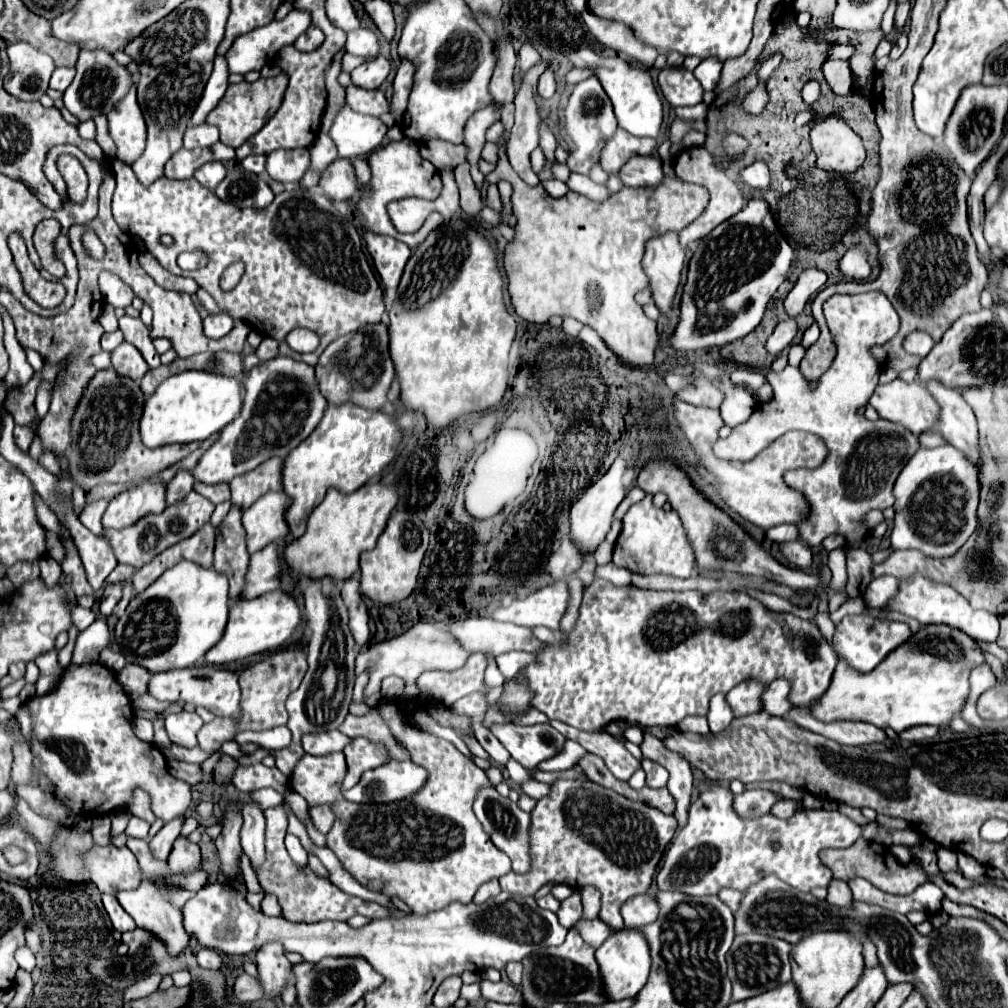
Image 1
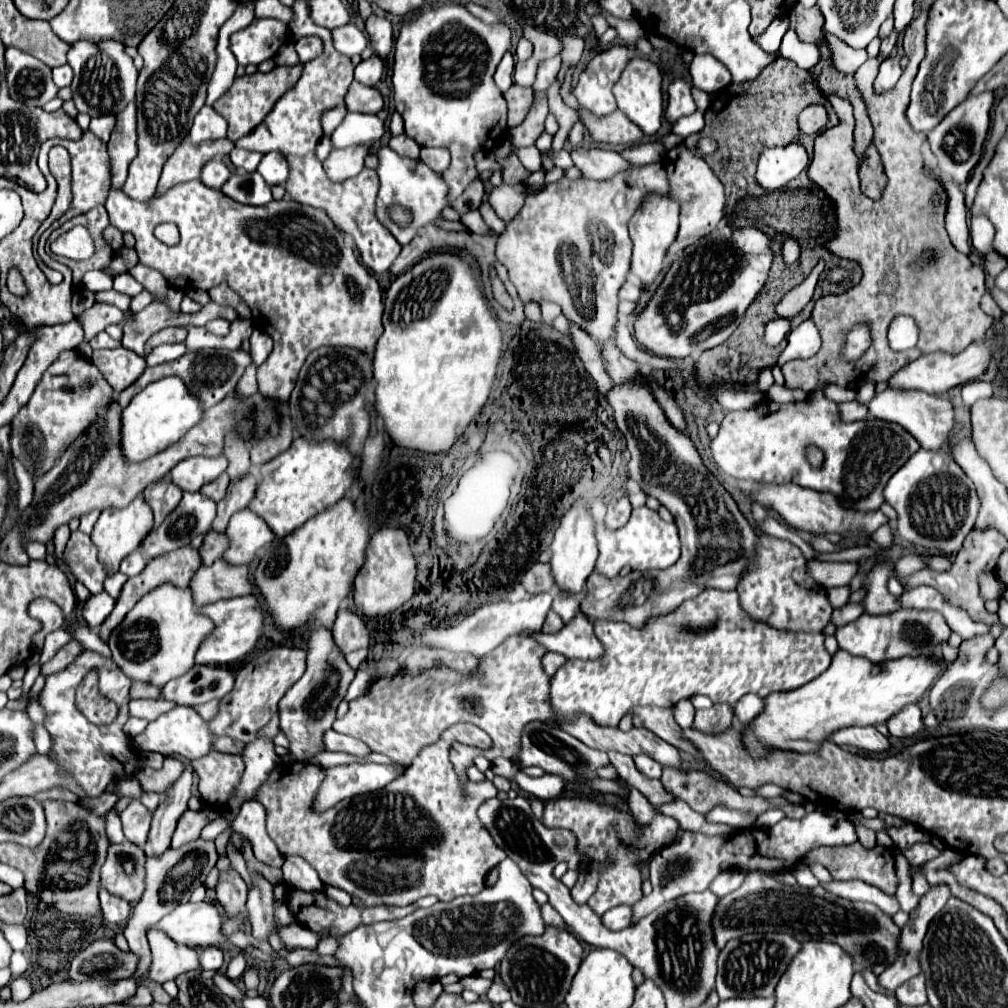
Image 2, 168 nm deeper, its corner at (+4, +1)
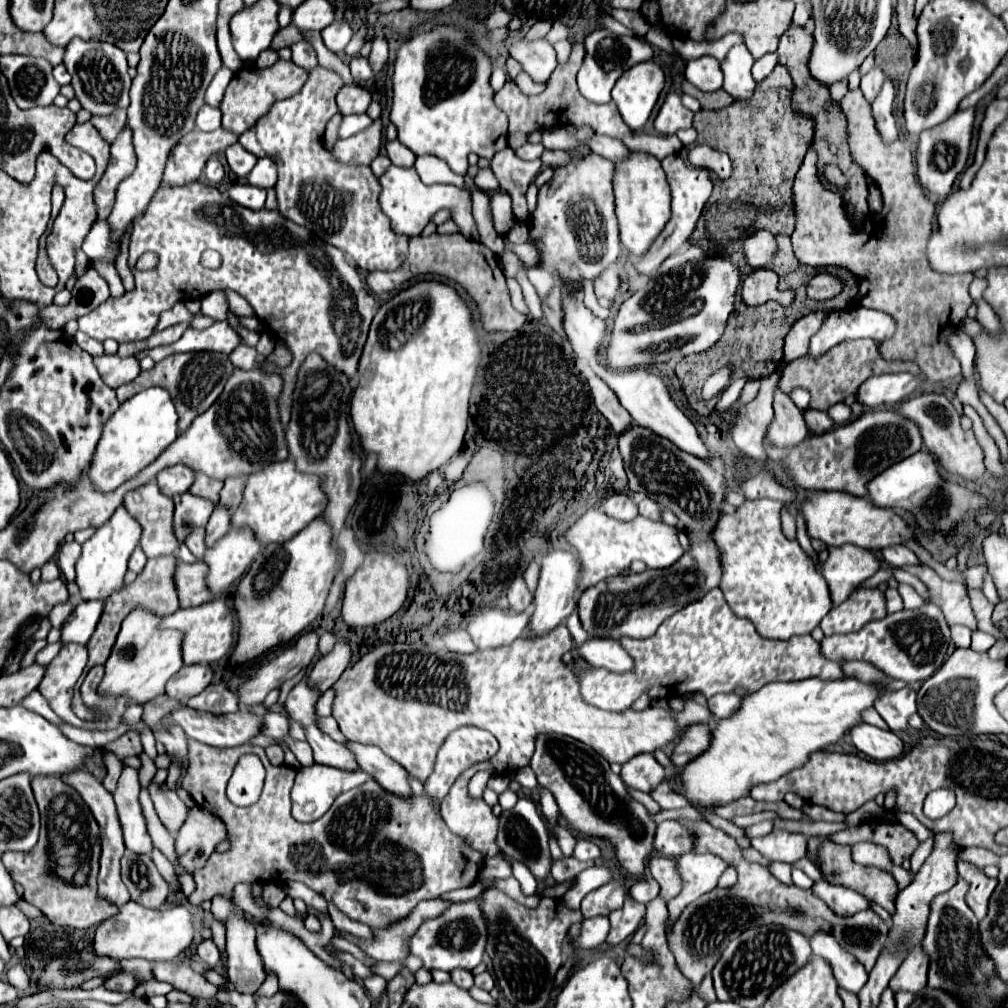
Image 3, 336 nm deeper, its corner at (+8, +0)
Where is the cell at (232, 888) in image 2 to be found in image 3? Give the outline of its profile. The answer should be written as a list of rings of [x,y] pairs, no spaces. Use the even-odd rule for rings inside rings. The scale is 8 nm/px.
[[[230,912],[226,922],[226,952],[228,952],[228,980],[238,992],[254,994],[266,974],[256,950],[256,930],[242,914]]]

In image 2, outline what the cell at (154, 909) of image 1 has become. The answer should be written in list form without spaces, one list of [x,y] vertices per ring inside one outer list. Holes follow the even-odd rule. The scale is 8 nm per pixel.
[[[150,929],[148,941],[152,949],[152,965],[146,979],[164,983],[168,979],[176,979],[180,973],[198,969],[198,953],[188,945],[176,945],[164,931]]]

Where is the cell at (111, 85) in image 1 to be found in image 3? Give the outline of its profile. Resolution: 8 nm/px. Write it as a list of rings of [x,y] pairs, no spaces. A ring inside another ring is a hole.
[[[74,38],[66,46],[64,64],[72,76],[72,86],[76,90],[76,98],[80,100],[82,108],[90,110],[92,114],[110,114],[116,108],[128,108],[130,98],[130,76],[128,76],[128,62],[126,54],[108,44],[108,42],[84,42],[80,38]]]

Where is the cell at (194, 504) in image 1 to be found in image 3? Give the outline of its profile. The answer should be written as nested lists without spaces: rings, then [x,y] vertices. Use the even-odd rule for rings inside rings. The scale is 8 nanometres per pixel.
[[[190,492],[176,494],[172,500],[174,500],[174,532],[180,538],[180,542],[184,542],[184,538],[194,528],[206,526],[214,510],[214,504]]]

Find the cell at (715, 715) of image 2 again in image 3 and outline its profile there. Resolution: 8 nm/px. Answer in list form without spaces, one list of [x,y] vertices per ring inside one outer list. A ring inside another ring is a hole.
[[[704,724],[690,726],[682,734],[682,740],[674,748],[674,752],[670,754],[670,760],[674,766],[682,768],[682,766],[686,766],[686,762],[690,762],[698,754],[702,754],[708,746],[710,746],[710,728]]]

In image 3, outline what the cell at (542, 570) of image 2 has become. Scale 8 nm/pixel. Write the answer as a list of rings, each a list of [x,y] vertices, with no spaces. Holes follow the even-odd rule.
[[[518,576],[508,588],[508,604],[514,612],[524,612],[532,604],[532,592],[528,592],[522,576]]]

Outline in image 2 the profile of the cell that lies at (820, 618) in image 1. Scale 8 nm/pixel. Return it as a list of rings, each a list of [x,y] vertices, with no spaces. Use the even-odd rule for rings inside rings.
[[[836,651],[832,655],[830,667],[812,681],[812,685],[804,685],[796,693],[776,693],[776,697],[766,697],[766,709],[756,717],[756,721],[746,725],[744,743],[752,755],[764,753],[764,749],[792,749],[792,751],[816,751],[822,741],[826,741],[836,729],[852,727],[852,725],[880,725],[890,717],[900,713],[906,705],[920,703],[920,699],[932,689],[938,677],[944,673],[944,661],[938,657],[900,657],[882,663],[870,663],[862,657],[852,657],[846,651]]]

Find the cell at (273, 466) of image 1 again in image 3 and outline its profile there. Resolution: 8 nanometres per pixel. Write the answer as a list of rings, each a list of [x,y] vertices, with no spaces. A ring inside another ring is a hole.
[[[216,508],[206,526],[206,546],[212,548],[230,530],[230,510]]]

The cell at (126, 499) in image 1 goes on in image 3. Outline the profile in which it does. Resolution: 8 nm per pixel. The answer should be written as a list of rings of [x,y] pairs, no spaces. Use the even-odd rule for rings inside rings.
[[[120,506],[96,534],[82,544],[82,556],[76,562],[76,584],[82,600],[106,600],[122,588],[128,570],[128,558],[140,540],[140,524]]]

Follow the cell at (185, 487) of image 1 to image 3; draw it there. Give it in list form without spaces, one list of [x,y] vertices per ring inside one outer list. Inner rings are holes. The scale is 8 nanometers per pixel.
[[[148,482],[144,486],[138,486],[136,490],[130,490],[124,496],[122,506],[128,510],[130,516],[134,516],[140,526],[142,526],[142,538],[140,538],[140,546],[144,550],[144,554],[148,558],[160,558],[160,556],[176,556],[180,542],[176,542],[176,534],[174,534],[174,526],[172,526],[172,512],[174,512],[174,502],[160,494],[156,482]]]

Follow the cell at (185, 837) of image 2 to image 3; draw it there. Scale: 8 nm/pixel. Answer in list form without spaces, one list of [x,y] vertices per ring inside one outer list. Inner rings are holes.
[[[150,782],[148,784],[148,794],[154,802],[154,808],[156,808],[158,818],[162,820],[162,824],[168,828],[170,834],[176,834],[180,830],[180,826],[184,824],[186,814],[188,814],[188,808],[178,798],[176,790],[166,788],[166,784],[156,786],[154,782]]]

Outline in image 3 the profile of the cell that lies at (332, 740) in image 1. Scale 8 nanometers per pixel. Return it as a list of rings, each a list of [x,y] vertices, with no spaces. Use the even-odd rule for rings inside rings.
[[[348,744],[348,750],[356,754],[356,760],[360,764],[360,770],[364,770],[372,780],[376,780],[380,786],[384,786],[386,792],[396,794],[400,798],[410,798],[410,782],[408,782],[408,772],[392,762],[380,748],[376,746],[364,746],[364,744]]]

